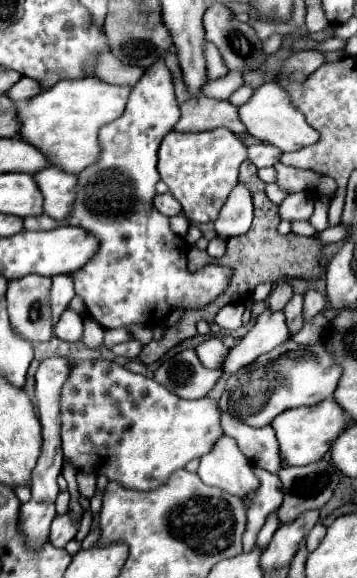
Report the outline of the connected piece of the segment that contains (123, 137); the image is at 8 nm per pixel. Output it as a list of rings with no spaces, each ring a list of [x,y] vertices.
[[[159,60],[155,66],[145,70],[143,78],[131,90],[123,116],[111,124],[105,124],[99,130],[99,146],[101,146],[99,160],[77,174],[75,202],[71,206],[71,214],[65,220],[65,224],[79,226],[89,234],[93,234],[99,242],[99,248],[83,268],[73,272],[71,278],[75,282],[77,296],[85,302],[87,312],[103,328],[119,328],[133,322],[159,326],[167,318],[173,306],[183,306],[183,308],[207,306],[223,292],[227,280],[231,278],[231,270],[221,268],[217,264],[209,264],[199,272],[189,274],[185,256],[189,244],[185,242],[185,238],[173,234],[173,230],[169,228],[169,218],[157,212],[153,206],[153,198],[157,194],[155,184],[159,182],[157,148],[163,136],[173,130],[177,120],[179,120],[179,102],[175,100],[171,74],[165,62]]]

